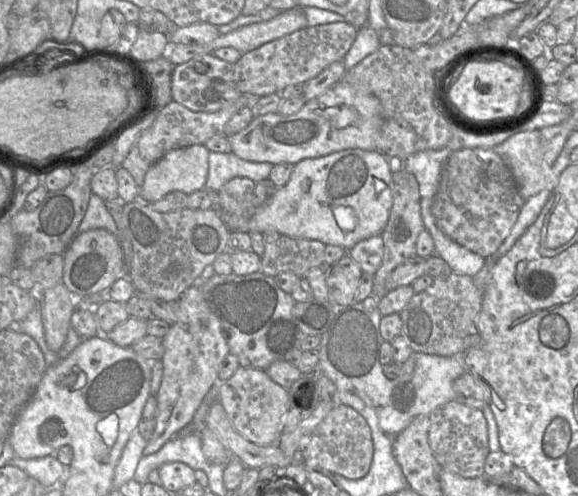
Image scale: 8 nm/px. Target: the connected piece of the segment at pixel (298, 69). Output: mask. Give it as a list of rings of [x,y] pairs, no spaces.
[[[348,20],[307,26],[243,54],[234,64],[234,81],[241,93],[264,97],[280,93],[288,86],[306,83],[327,66],[343,60],[353,45],[358,29]]]

